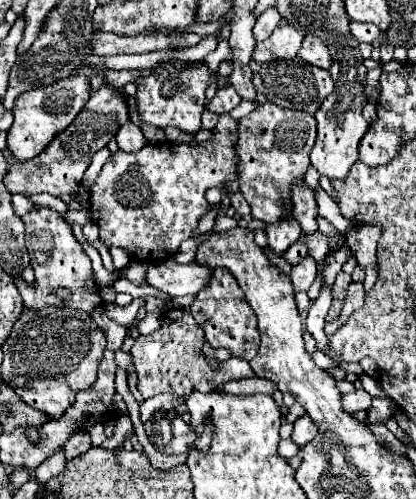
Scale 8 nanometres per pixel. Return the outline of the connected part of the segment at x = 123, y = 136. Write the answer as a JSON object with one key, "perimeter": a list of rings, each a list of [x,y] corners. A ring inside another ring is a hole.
{"perimeter":[[[130,122],[128,124],[122,124],[118,128],[114,140],[118,142],[120,150],[124,150],[124,152],[136,152],[136,150],[140,150],[146,144],[146,138],[144,138],[140,126],[130,124]]]}

